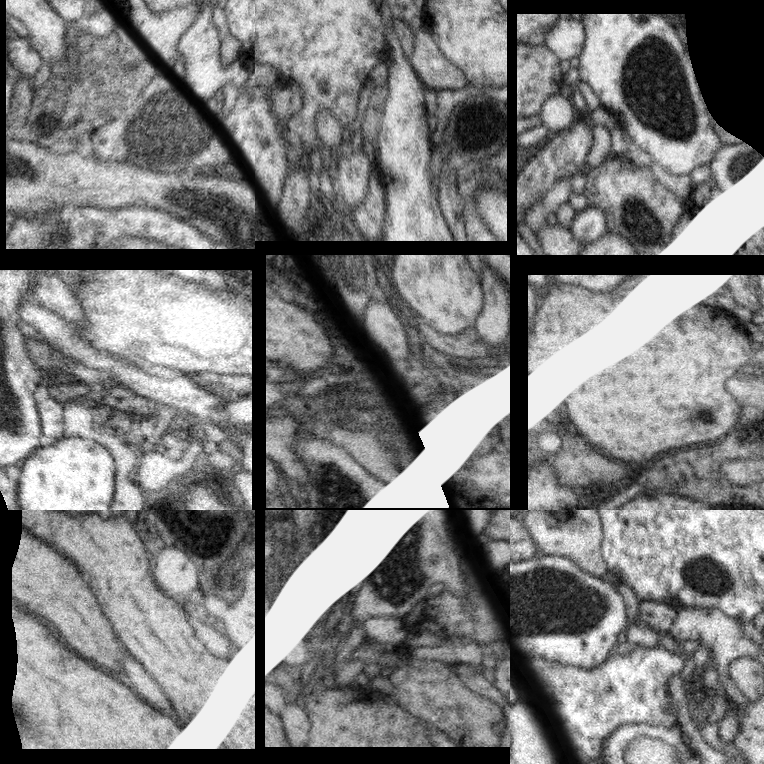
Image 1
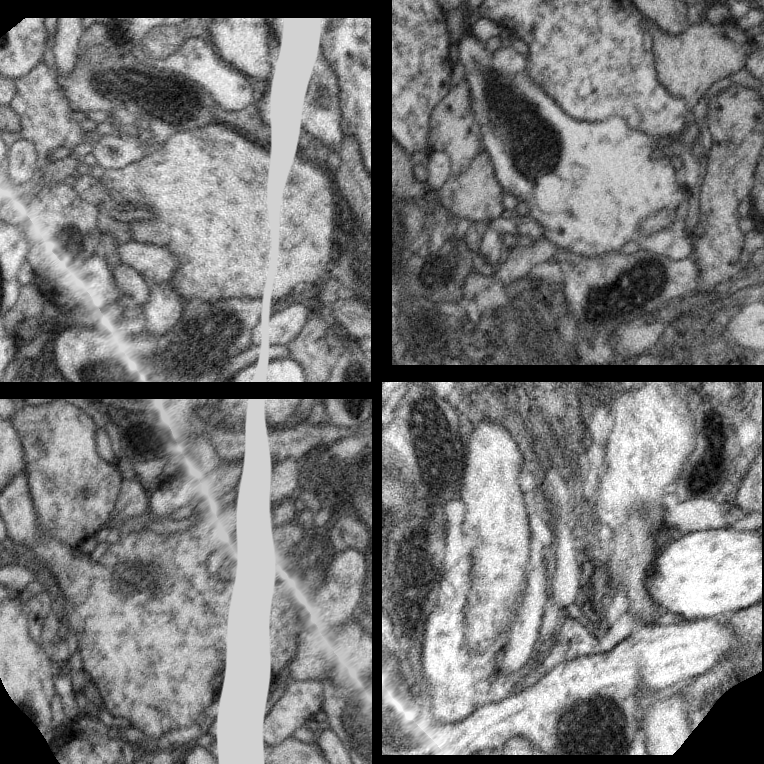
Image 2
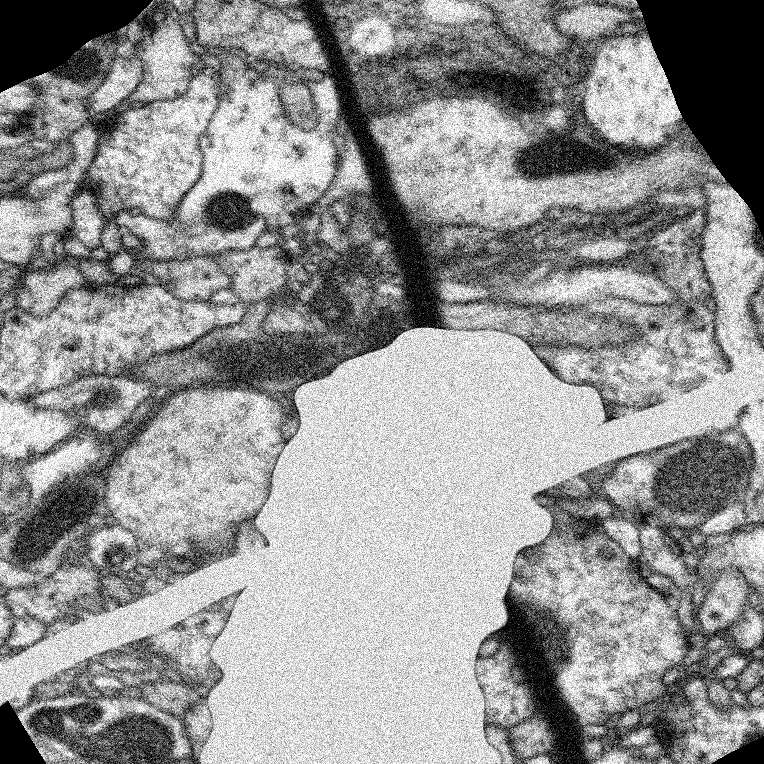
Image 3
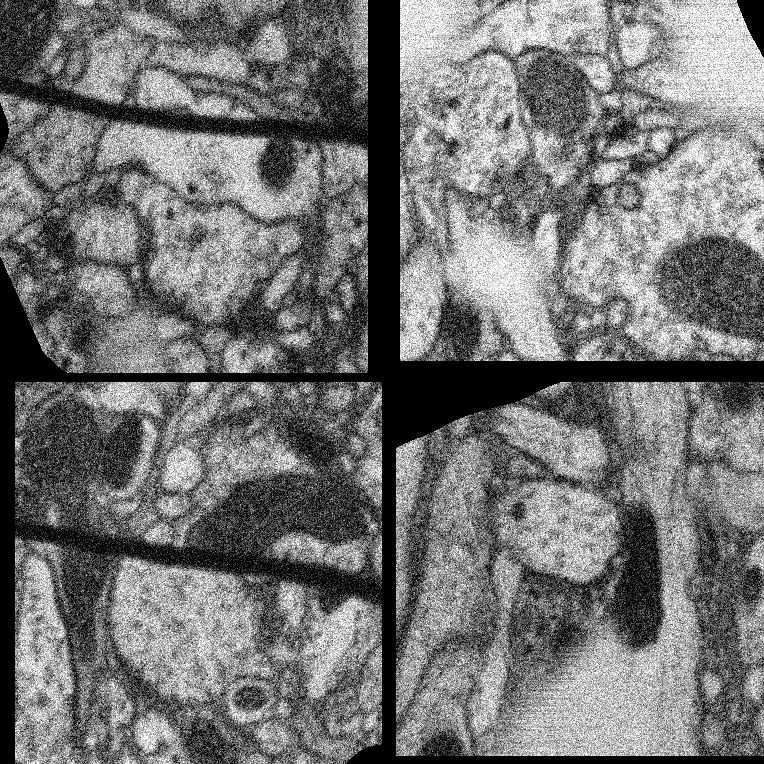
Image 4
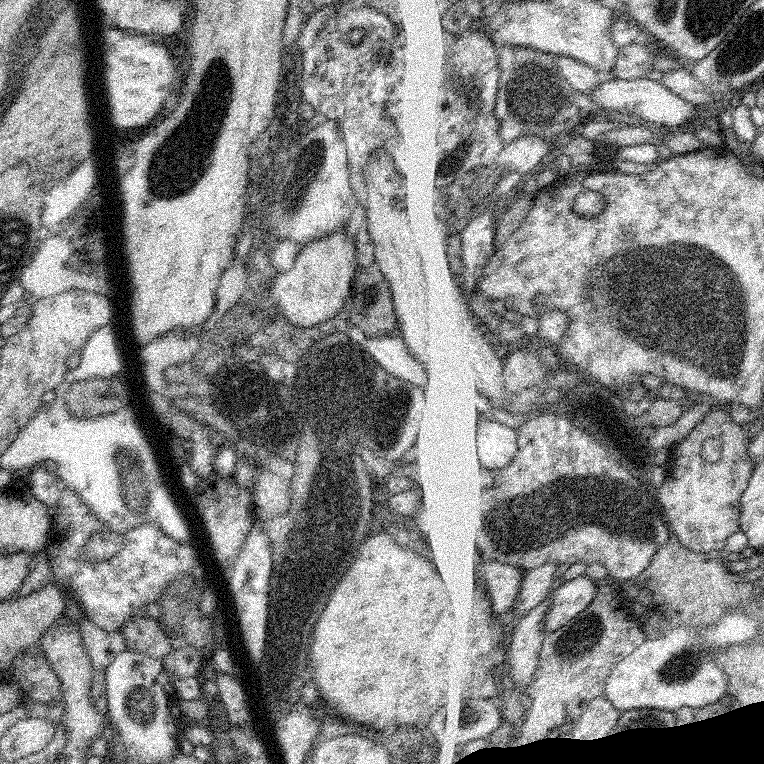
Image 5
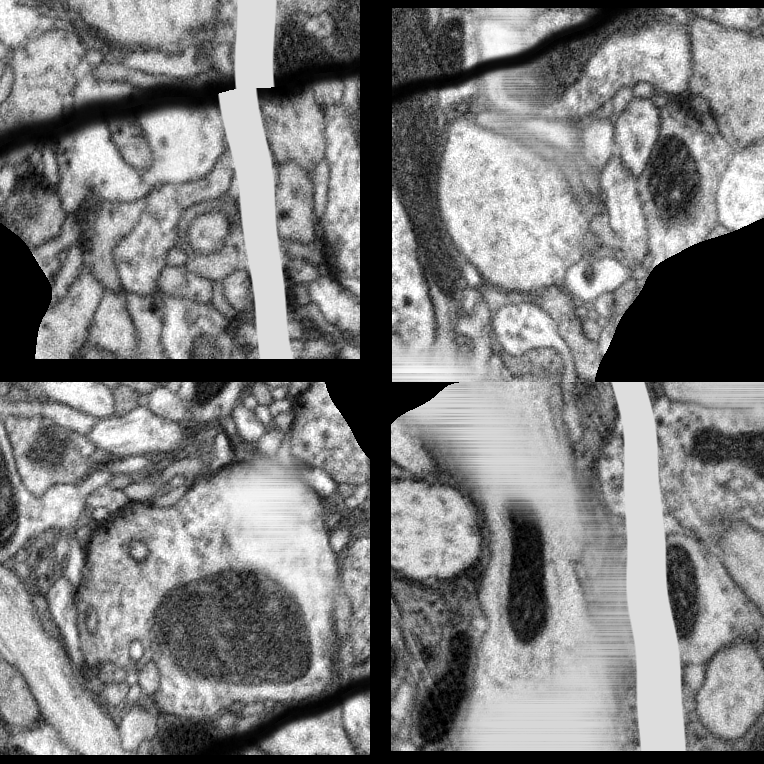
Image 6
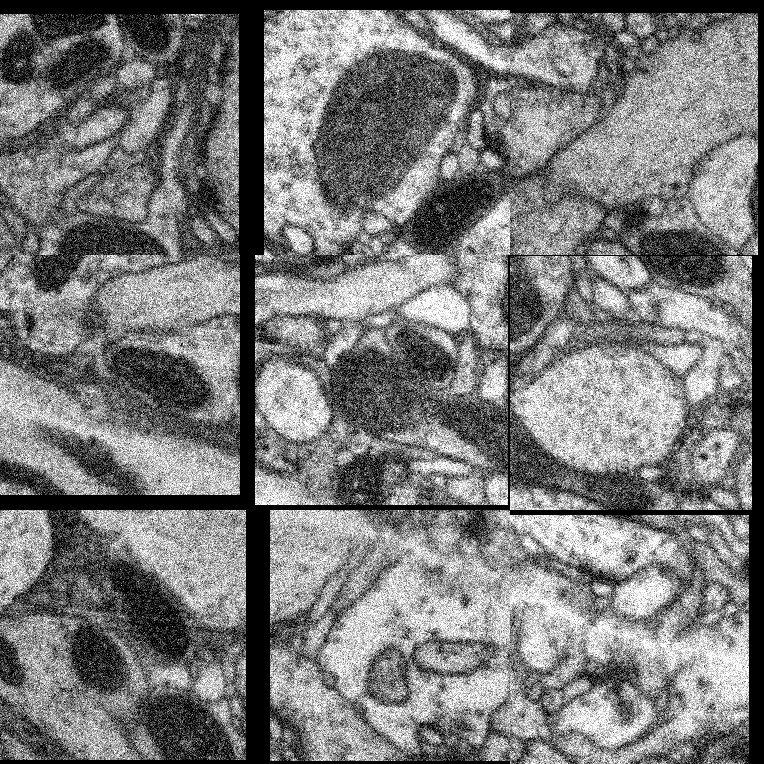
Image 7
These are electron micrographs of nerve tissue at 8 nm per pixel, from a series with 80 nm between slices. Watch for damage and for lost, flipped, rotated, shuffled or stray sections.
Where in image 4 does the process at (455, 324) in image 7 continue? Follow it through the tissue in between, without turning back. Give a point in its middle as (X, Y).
(182, 467)

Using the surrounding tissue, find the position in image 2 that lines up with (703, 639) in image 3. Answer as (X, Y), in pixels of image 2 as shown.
(173, 752)

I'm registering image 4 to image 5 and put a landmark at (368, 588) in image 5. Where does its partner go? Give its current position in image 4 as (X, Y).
(138, 573)

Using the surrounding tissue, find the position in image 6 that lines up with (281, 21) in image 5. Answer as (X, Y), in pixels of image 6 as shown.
(561, 438)

